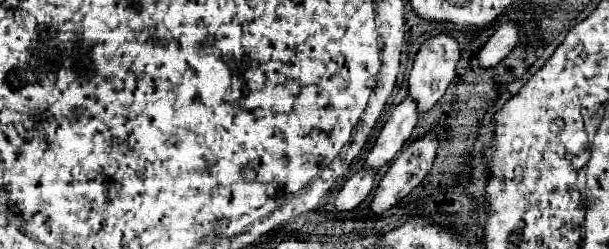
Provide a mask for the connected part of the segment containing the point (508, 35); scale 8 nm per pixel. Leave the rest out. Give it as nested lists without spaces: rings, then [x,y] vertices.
[[[509,21],[505,25],[501,25],[491,35],[491,39],[485,43],[485,47],[481,49],[479,65],[483,69],[487,69],[487,67],[495,67],[501,59],[505,59],[509,55],[509,51],[517,45],[519,31],[521,31],[521,23],[517,23],[517,21]]]

